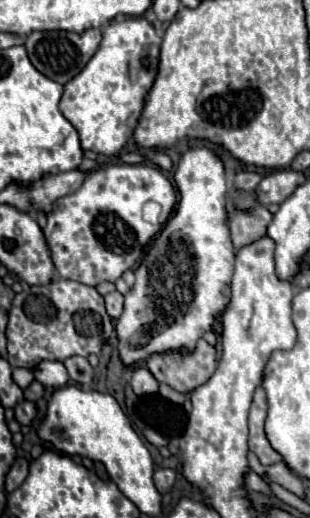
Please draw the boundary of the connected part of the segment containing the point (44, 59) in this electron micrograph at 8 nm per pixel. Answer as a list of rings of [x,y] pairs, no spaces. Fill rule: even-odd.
[[[87,29],[83,33],[45,31],[45,33],[31,33],[31,35],[27,35],[25,49],[29,53],[29,59],[31,59],[33,67],[37,67],[37,71],[41,71],[45,77],[65,85],[95,55],[99,43],[101,43],[101,31],[99,29]]]

